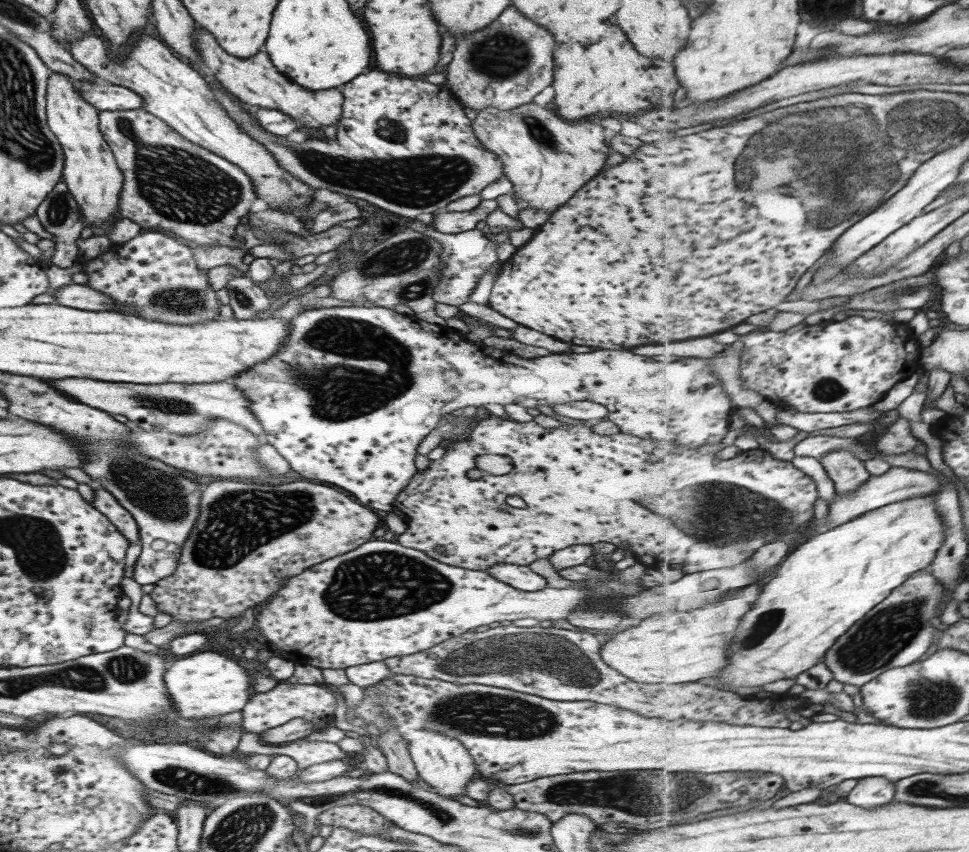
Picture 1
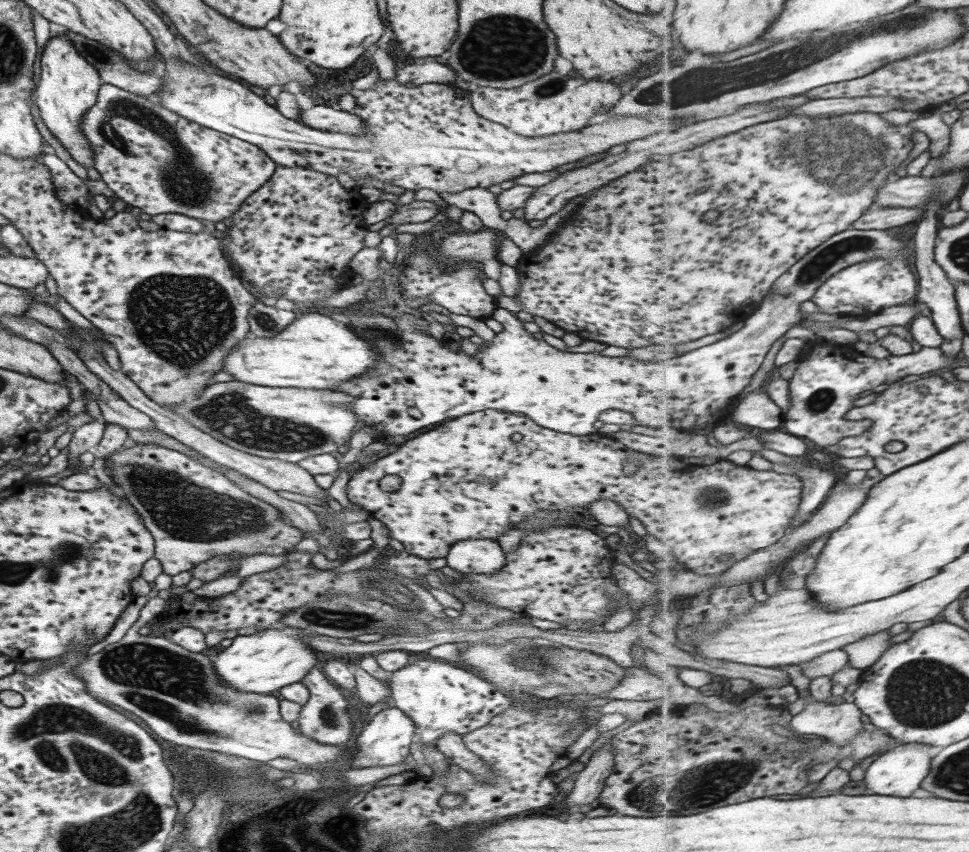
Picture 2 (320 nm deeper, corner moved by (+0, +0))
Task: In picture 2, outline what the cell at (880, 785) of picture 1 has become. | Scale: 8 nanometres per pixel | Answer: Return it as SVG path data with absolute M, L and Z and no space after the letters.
M905 743L892 751L876 758L869 766L865 782L869 790L875 794L889 794L889 796L911 796L915 790L921 788L923 778L932 772L933 758L938 749L925 743Z

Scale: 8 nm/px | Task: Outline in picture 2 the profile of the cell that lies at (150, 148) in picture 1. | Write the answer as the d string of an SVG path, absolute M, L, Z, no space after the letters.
M103 82L98 88L96 101L82 116L80 131L94 154L92 167L100 174L101 182L114 194L113 197L130 204L134 212L150 216L173 213L214 224L222 222L231 218L240 204L266 182L277 165L254 144L202 127L167 110L150 97Z

